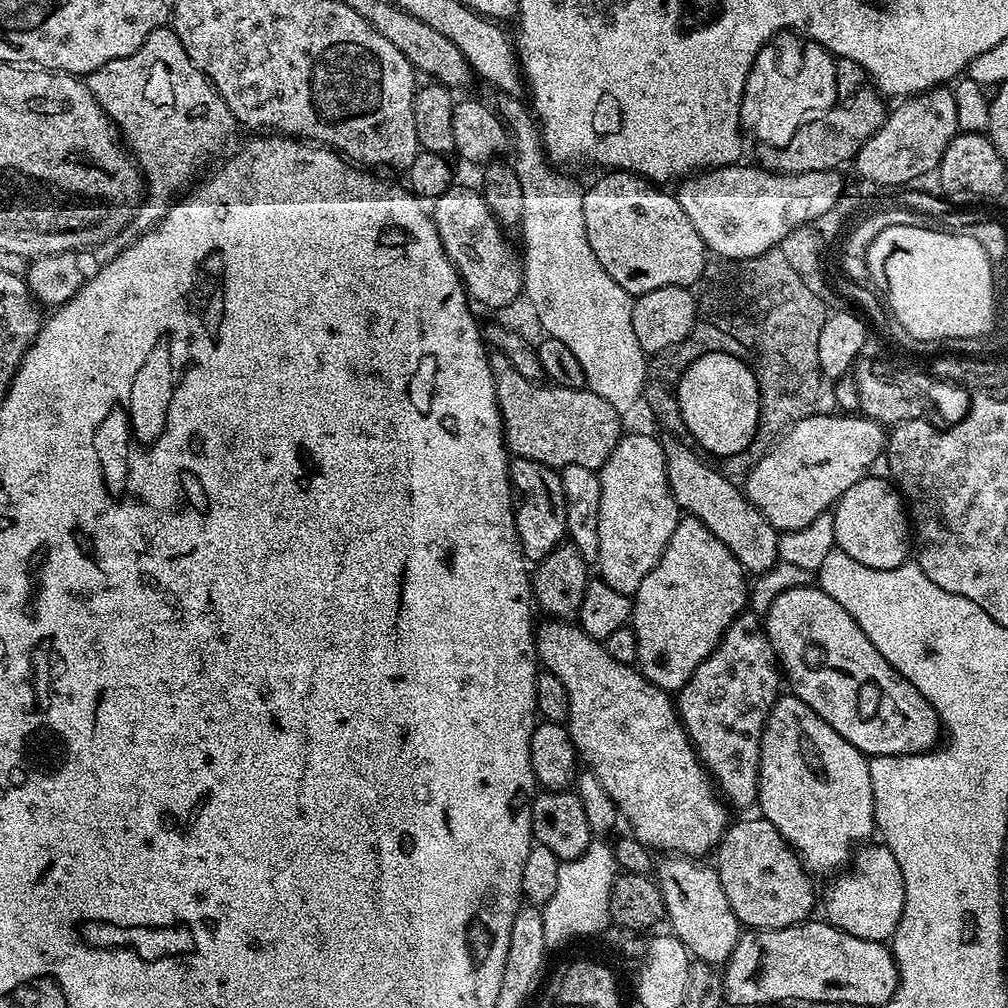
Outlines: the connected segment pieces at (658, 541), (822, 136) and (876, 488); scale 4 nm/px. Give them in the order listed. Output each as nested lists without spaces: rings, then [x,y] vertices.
[[[629,431],[614,446],[608,460],[599,468],[599,474],[602,498],[598,506],[598,558],[594,564],[595,567],[600,567],[599,579],[604,580],[610,590],[635,597],[638,586],[642,586],[642,578],[646,578],[646,574],[654,570],[670,542],[670,534],[674,534],[682,519],[682,511],[668,485],[664,445],[659,439],[656,441],[644,432]]]
[[[850,58],[836,60],[836,103],[831,108],[805,119],[790,142],[781,148],[761,147],[759,167],[769,172],[810,174],[811,172],[835,172],[843,164],[855,161],[858,150],[884,125],[890,111],[885,97],[868,78],[868,72]]]
[[[869,474],[864,476],[846,494],[842,494],[834,505],[832,516],[832,532],[836,535],[835,547],[840,548],[854,562],[862,562],[862,566],[870,566],[874,570],[890,570],[905,563],[910,556],[910,516],[906,511],[906,501],[891,479]]]

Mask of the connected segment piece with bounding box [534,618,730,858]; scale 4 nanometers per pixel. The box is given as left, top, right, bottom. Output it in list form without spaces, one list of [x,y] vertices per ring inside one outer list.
[[[551,618],[543,622],[545,624],[541,628],[539,625],[534,632],[536,655],[539,663],[566,686],[570,698],[566,727],[576,747],[576,755],[583,763],[584,760],[588,763],[585,764],[587,771],[602,782],[606,794],[610,794],[616,803],[623,823],[632,827],[629,828],[631,835],[645,848],[660,851],[660,854],[707,857],[707,852],[709,855],[724,837],[724,830],[730,823],[729,809],[710,779],[708,769],[701,764],[673,697],[664,689],[655,688],[633,665],[614,662],[603,643],[590,638],[580,629],[579,623]]]

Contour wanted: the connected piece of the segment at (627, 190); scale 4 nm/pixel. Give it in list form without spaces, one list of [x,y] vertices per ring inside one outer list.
[[[608,170],[601,180],[587,185],[582,214],[586,218],[586,238],[590,242],[590,250],[594,250],[594,258],[602,262],[602,270],[622,286],[629,296],[635,298],[650,290],[658,290],[658,286],[695,285],[703,276],[706,267],[706,249],[698,230],[686,218],[686,210],[677,202],[675,195],[663,187],[657,186],[635,172]]]

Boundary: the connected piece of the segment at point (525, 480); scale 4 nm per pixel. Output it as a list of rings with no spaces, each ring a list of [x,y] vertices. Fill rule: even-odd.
[[[517,456],[509,463],[508,476],[512,480],[512,495],[516,510],[516,529],[520,548],[528,562],[545,560],[568,535],[566,522],[566,494],[557,469],[530,458]]]

